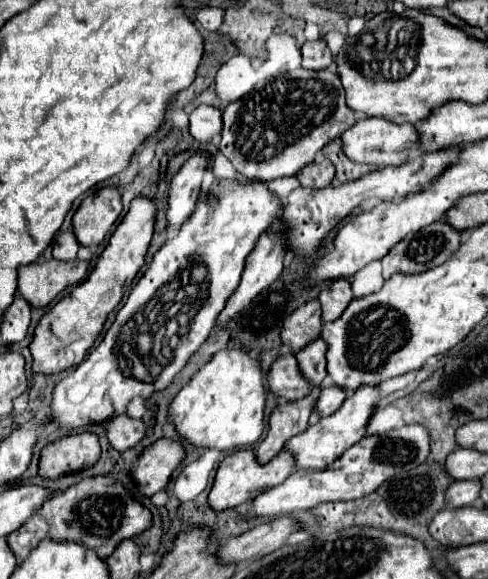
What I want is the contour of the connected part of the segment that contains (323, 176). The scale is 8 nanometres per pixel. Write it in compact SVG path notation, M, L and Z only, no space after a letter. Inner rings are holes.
M324 157L324 161L316 161L314 165L302 169L302 173L296 173L298 181L302 187L312 187L312 189L322 189L328 187L330 181L334 179L334 165L330 159Z

